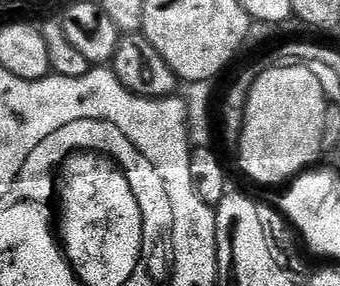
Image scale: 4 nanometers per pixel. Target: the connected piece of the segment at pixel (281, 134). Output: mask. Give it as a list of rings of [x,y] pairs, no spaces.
[[[295,63],[279,68],[268,67],[250,85],[247,94],[247,108],[243,112],[243,132],[239,135],[237,147],[239,147],[239,168],[251,180],[263,184],[259,186],[283,186],[300,172],[310,169],[315,161],[315,148],[319,148],[319,124],[323,124],[323,96],[319,96],[319,84],[315,84],[315,76],[307,76],[307,72],[295,72]]]

